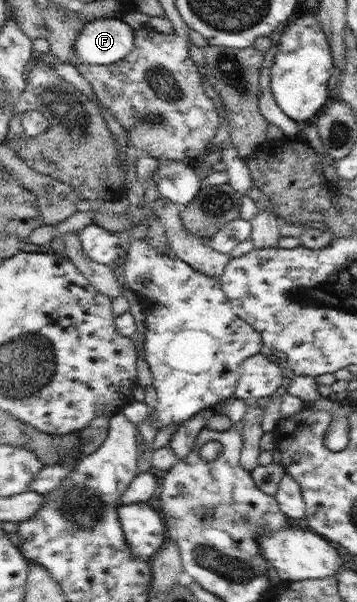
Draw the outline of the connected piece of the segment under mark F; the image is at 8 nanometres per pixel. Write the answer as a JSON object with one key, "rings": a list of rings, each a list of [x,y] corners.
{"rings":[[[100,18],[83,26],[74,55],[81,62],[109,65],[122,60],[134,46],[134,29],[122,19]]]}

